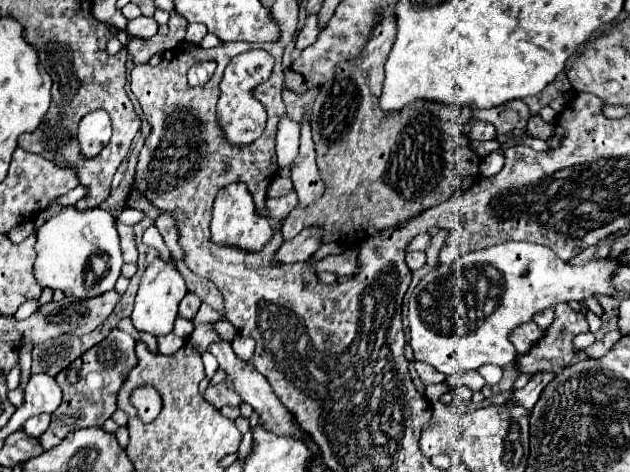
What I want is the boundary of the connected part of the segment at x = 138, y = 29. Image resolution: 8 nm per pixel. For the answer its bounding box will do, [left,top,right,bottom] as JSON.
[125,17,159,37]

